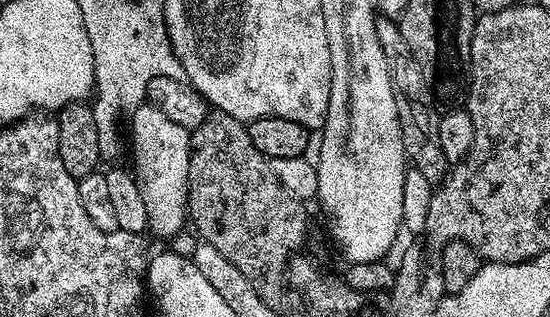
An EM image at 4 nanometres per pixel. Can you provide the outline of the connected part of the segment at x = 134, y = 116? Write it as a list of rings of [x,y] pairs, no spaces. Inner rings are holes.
[[[140,103],[130,113],[131,148],[135,151],[133,175],[139,184],[141,199],[145,202],[147,227],[159,236],[175,236],[189,220],[187,211],[187,183],[189,182],[189,158],[191,157],[191,132],[185,126],[177,126],[155,104]]]

